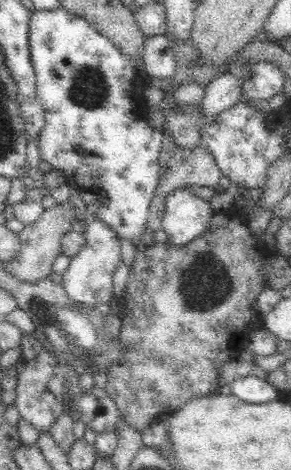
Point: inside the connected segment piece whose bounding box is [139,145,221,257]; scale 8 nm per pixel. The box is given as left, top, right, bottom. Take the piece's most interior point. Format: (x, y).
(188, 167)

